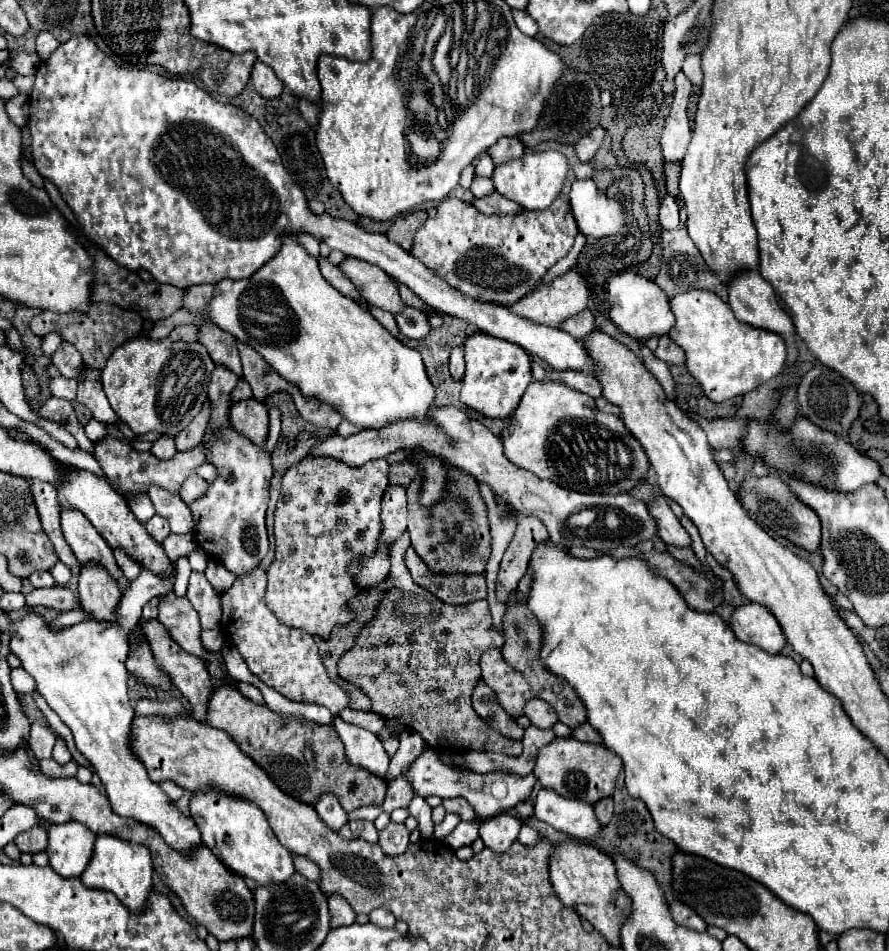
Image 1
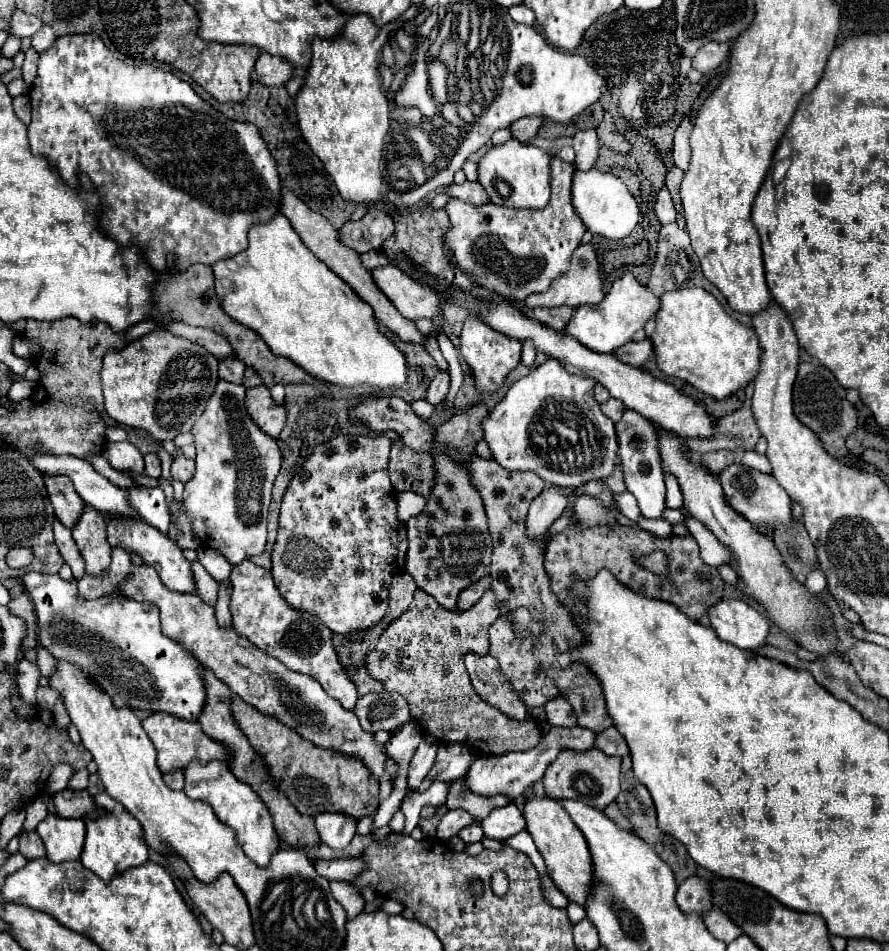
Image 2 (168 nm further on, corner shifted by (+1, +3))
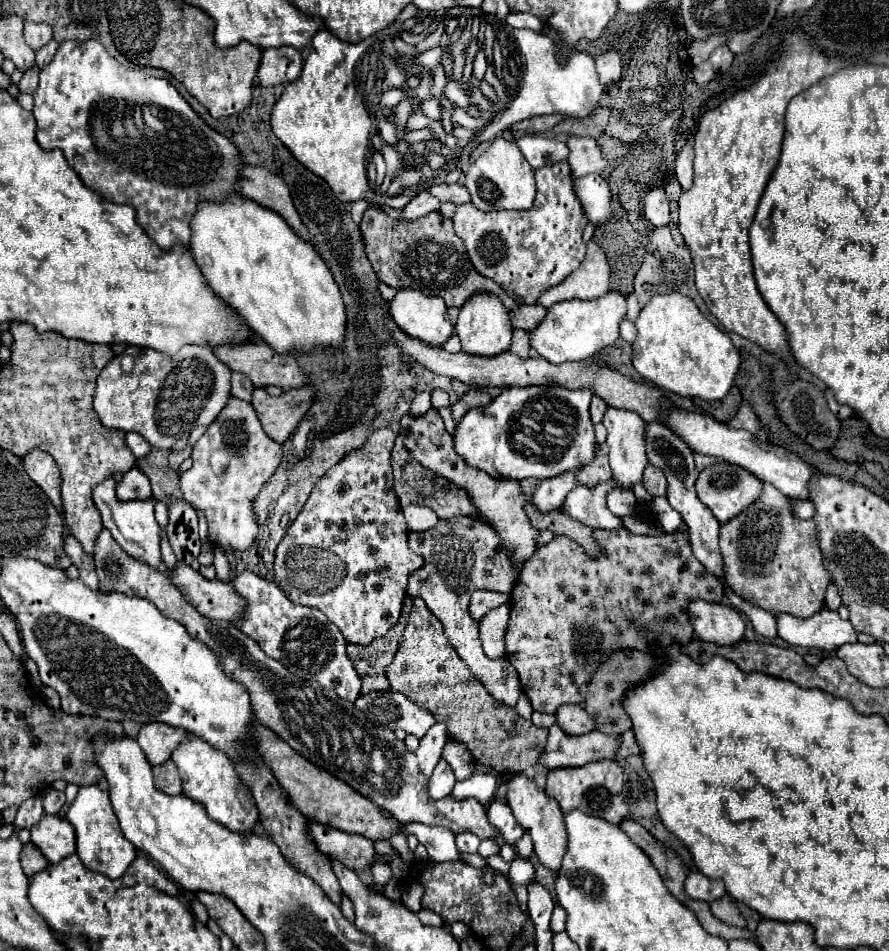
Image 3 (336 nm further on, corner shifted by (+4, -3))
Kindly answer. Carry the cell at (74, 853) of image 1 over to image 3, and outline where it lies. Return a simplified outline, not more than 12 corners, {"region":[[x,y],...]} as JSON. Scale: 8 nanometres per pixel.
{"region":[[44,815],[30,833],[50,859],[76,853],[74,827]]}

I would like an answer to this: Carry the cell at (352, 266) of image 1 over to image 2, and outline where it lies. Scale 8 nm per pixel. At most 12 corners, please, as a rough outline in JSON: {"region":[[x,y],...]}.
{"region":[[395,263],[369,271],[405,319],[431,319],[441,305]]}

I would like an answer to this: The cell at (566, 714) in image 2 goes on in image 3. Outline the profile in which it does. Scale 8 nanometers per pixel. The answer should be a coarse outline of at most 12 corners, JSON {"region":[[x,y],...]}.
{"region":[[564,705],[558,725],[570,735],[596,731],[596,721],[582,705]]}

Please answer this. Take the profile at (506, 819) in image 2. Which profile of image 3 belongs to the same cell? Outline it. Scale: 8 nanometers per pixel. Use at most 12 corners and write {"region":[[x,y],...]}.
{"region":[[492,801],[488,821],[508,843],[516,843],[524,829],[514,819],[510,807]]}

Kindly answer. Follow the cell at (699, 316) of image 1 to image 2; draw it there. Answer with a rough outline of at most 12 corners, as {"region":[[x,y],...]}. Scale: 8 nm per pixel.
{"region":[[705,289],[663,293],[659,369],[713,399],[747,387],[763,349]]}

